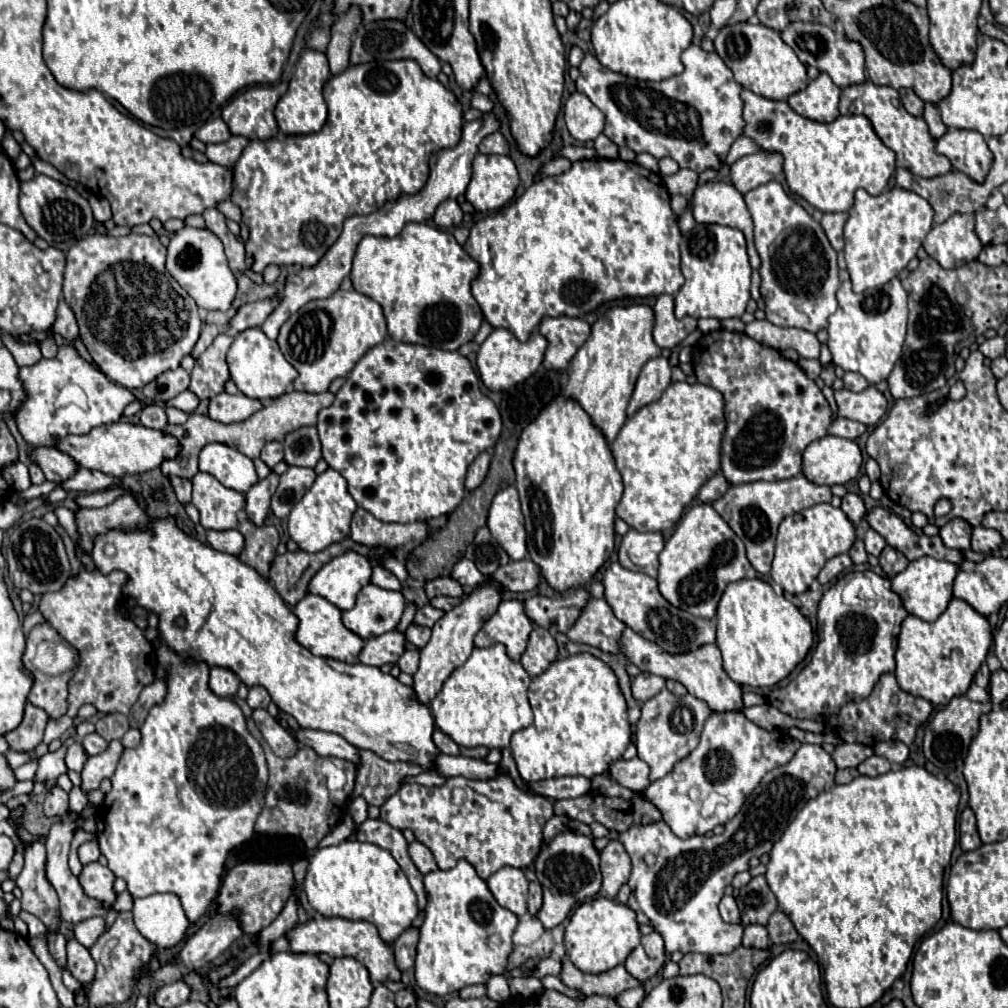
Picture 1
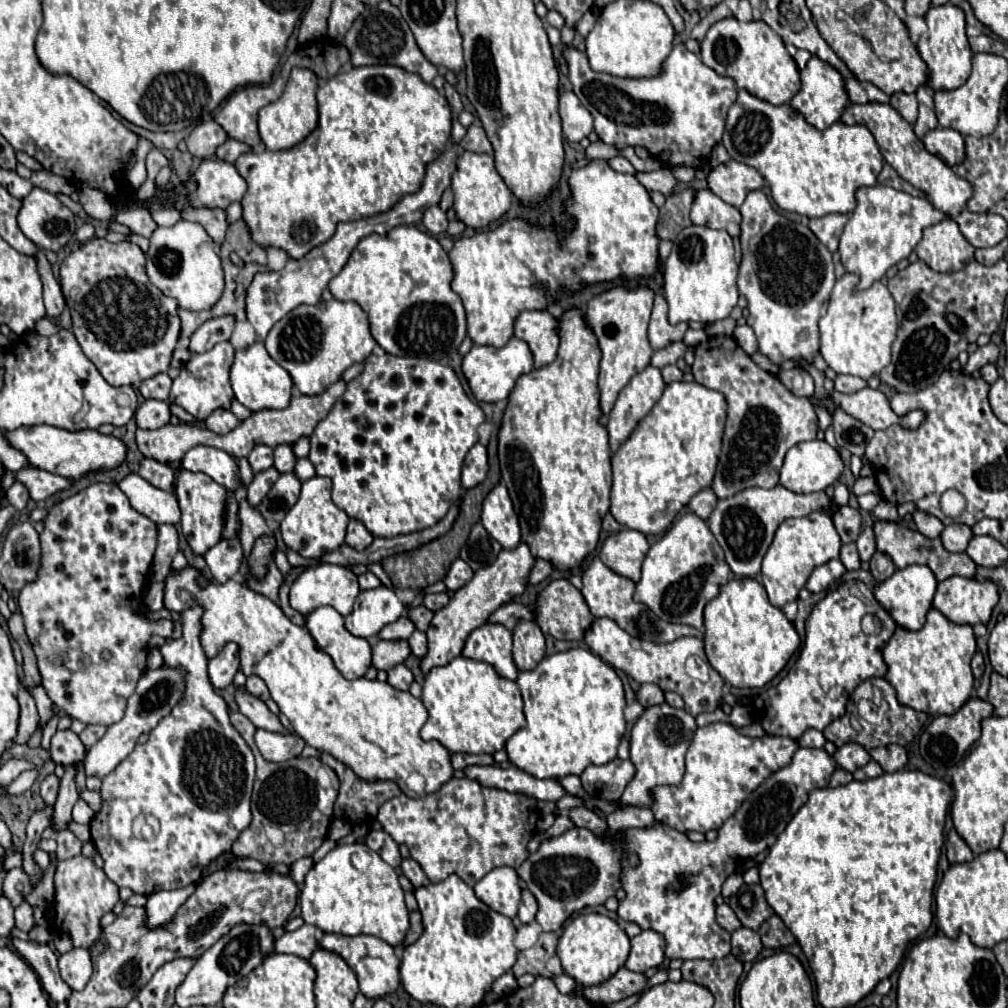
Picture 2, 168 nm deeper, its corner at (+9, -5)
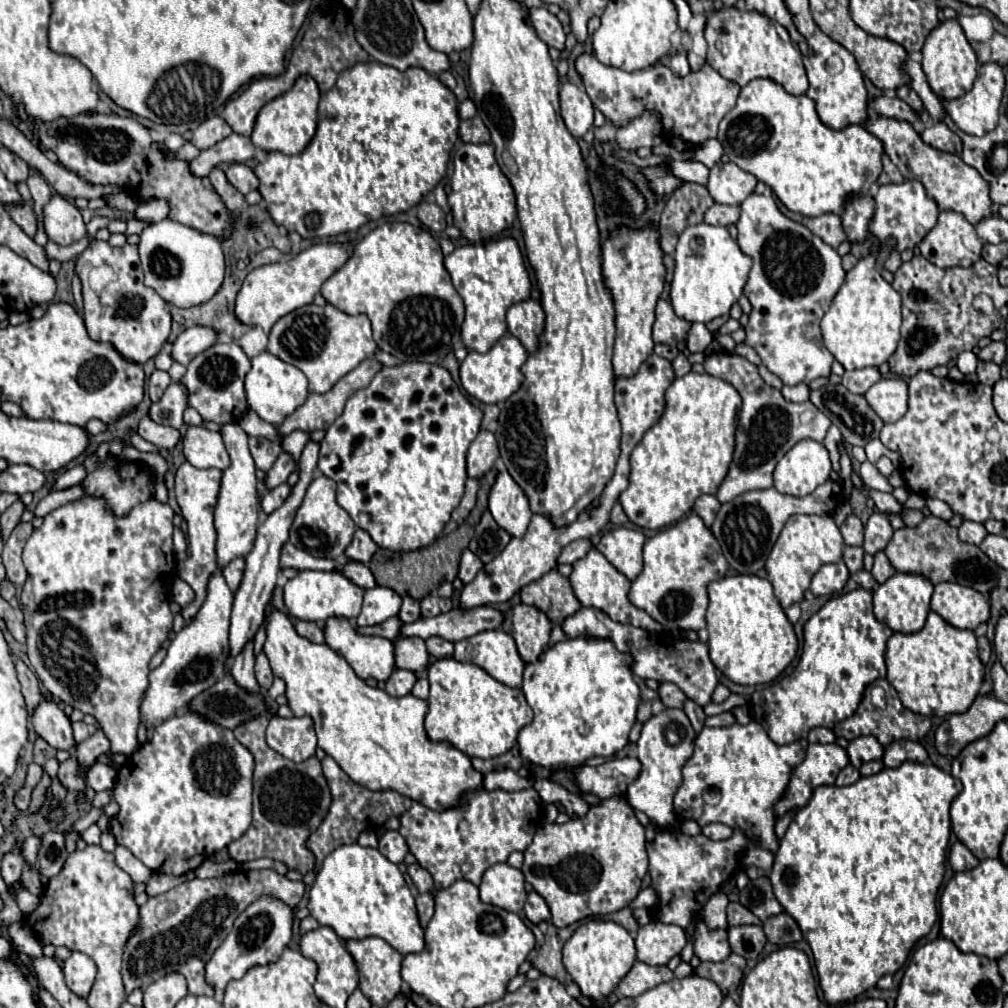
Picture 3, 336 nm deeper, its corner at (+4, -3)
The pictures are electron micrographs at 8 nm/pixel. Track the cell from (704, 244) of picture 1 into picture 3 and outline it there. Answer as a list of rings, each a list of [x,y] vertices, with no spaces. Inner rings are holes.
[[[703,222],[703,224],[697,224],[697,226],[685,228],[683,234],[679,236],[679,242],[677,242],[677,250],[675,250],[675,276],[673,276],[673,282],[671,282],[671,304],[675,308],[675,314],[679,318],[689,320],[689,322],[705,322],[705,324],[711,322],[717,316],[729,314],[731,306],[743,294],[743,286],[747,282],[751,264],[753,262],[749,260],[749,256],[745,256],[741,252],[741,248],[729,236],[725,226],[711,226],[711,224]]]

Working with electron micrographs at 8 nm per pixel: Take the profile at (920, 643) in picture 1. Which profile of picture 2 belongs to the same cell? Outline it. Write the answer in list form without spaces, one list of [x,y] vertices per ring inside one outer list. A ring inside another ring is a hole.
[[[940,610],[928,612],[922,630],[896,628],[894,636],[884,648],[884,662],[888,664],[886,680],[894,686],[898,702],[914,710],[938,716],[954,714],[972,692],[970,660],[976,652],[976,636],[970,624],[956,624]]]

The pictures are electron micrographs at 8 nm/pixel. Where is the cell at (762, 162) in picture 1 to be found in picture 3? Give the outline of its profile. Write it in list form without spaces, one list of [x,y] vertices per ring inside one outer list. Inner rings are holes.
[[[715,164],[709,174],[707,190],[711,198],[719,204],[739,206],[757,186],[757,178],[745,170],[741,170],[737,164]]]

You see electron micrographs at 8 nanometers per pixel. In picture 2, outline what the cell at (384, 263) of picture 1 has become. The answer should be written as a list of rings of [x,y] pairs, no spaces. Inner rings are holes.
[[[396,226],[386,234],[386,238],[378,234],[362,238],[342,272],[330,280],[328,288],[336,300],[358,302],[368,312],[372,336],[386,352],[396,356],[424,356],[444,362],[450,350],[456,350],[466,336],[464,306],[450,288],[450,282],[452,264],[440,242],[416,226]]]

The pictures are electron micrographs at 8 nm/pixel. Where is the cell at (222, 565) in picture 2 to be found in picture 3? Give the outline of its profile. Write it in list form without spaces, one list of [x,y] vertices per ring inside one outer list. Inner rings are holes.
[[[235,558],[233,562],[229,562],[229,566],[223,570],[223,576],[229,584],[229,588],[235,592],[241,584],[241,576],[243,576],[243,568],[245,568],[245,560],[243,558]]]

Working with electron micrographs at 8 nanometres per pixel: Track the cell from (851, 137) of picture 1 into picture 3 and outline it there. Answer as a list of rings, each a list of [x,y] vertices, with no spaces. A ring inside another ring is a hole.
[[[769,78],[751,80],[741,88],[737,104],[719,124],[717,140],[733,164],[765,182],[785,204],[785,208],[803,216],[821,216],[827,212],[841,214],[845,210],[845,200],[851,196],[869,194],[871,184],[881,174],[883,142],[877,140],[865,126],[847,126],[843,130],[827,128],[817,116],[815,102],[807,94],[787,94],[783,86]]]

